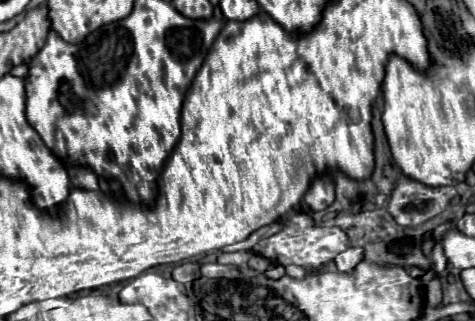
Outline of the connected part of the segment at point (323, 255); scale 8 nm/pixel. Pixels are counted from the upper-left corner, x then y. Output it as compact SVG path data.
M296 212L296 216L292 216L292 220L288 220L288 224L284 224L284 228L278 234L260 240L252 248L252 252L266 256L272 264L282 264L282 266L296 264L296 266L302 266L304 270L310 272L310 270L318 270L326 262L334 260L348 246L350 246L348 236L340 228L336 228L336 226L332 226L332 228L316 226L314 220L306 212Z

